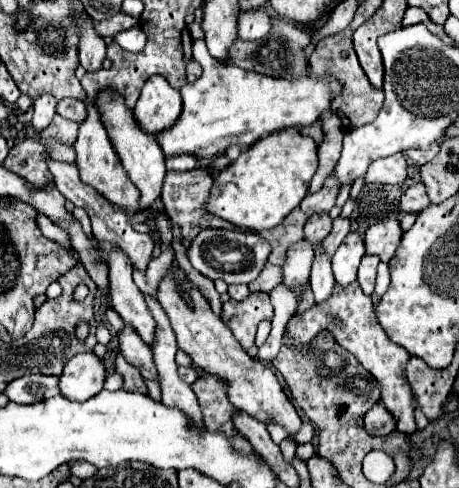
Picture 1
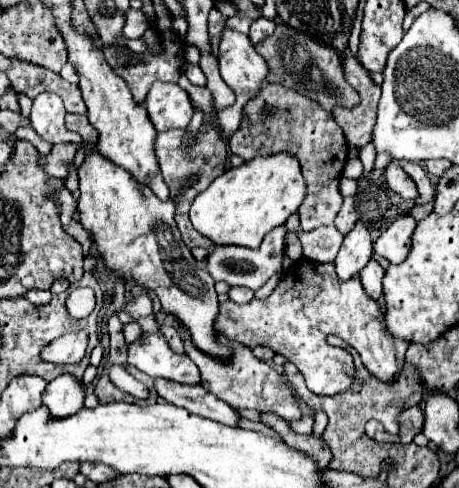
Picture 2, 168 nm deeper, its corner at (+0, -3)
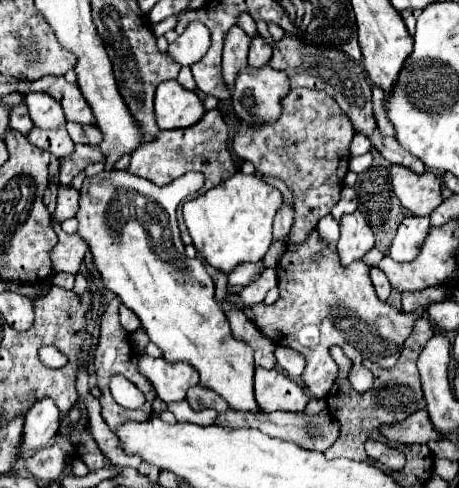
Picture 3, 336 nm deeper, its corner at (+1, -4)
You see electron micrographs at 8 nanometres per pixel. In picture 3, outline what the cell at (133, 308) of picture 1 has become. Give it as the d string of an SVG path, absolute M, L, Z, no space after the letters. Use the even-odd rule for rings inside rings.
M139 355L137 365L139 373L153 383L159 399L165 403L185 399L187 391L199 381L199 373L189 363L169 363L163 357Z

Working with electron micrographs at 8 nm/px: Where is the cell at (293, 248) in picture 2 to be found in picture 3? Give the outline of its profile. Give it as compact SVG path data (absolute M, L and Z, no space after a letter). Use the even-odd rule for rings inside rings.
M291 89L281 99L281 107L283 111L275 123L259 123L259 127L247 127L243 119L235 117L233 153L243 161L251 161L259 175L277 177L293 191L295 223L285 245L295 247L305 243L319 219L329 215L339 201L343 177L349 165L349 143L355 129L335 99L324 91Z

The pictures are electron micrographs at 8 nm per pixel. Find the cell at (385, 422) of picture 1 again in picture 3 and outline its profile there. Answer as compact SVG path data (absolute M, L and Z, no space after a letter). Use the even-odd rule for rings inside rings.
M415 411L405 421L383 425L379 431L393 443L427 443L431 439L441 439L441 435L433 429L427 411Z

